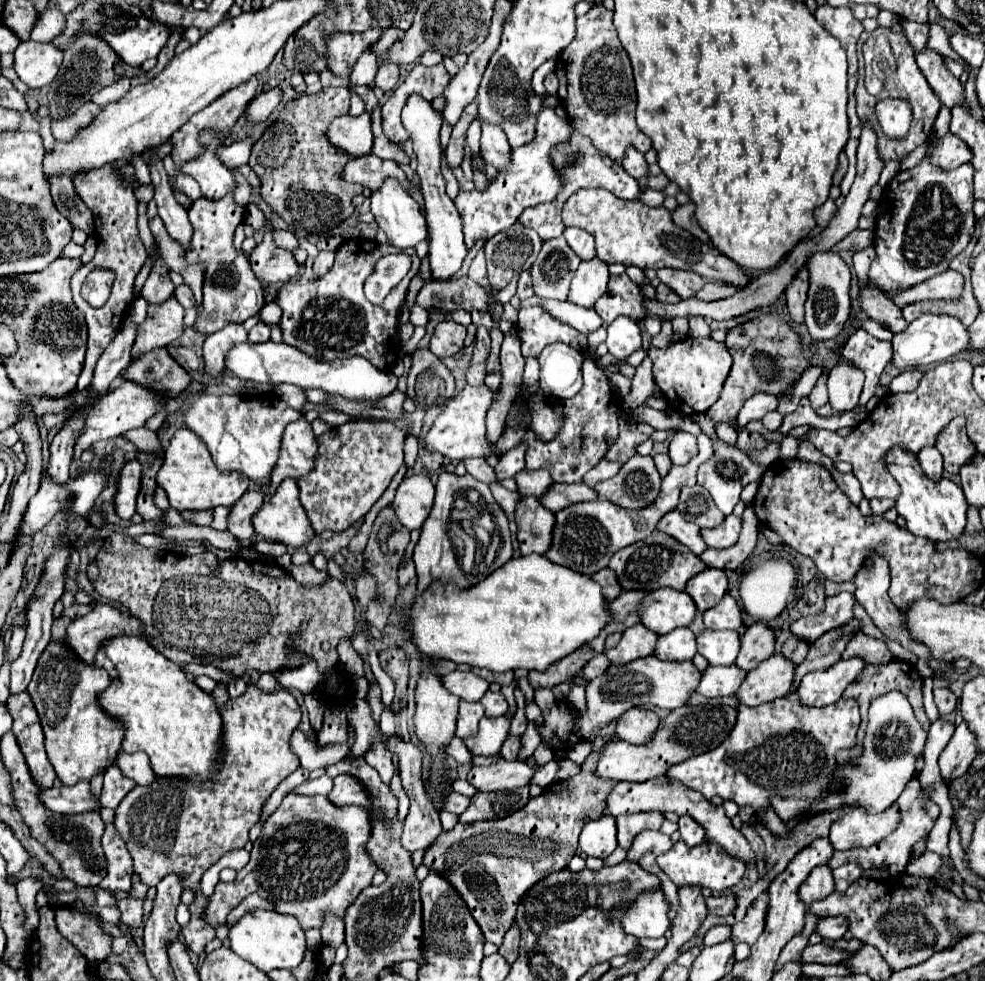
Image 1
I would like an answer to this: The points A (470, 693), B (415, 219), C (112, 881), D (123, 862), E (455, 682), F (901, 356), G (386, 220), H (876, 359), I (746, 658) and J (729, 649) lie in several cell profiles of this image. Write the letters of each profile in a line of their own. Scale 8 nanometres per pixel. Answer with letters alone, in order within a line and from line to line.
A E
B G
C D
F
H
I
J

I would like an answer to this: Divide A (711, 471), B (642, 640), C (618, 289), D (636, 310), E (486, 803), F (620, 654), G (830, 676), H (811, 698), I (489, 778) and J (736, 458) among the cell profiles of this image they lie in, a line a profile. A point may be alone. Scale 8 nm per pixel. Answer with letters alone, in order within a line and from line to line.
A J
B F
C D
E
G H
I

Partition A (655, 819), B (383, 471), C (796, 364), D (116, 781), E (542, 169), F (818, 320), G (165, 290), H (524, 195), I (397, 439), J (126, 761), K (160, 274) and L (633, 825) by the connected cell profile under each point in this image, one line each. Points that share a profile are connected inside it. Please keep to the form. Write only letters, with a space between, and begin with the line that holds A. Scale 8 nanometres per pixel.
A L
B I
C
D
E H
F
G K
J

